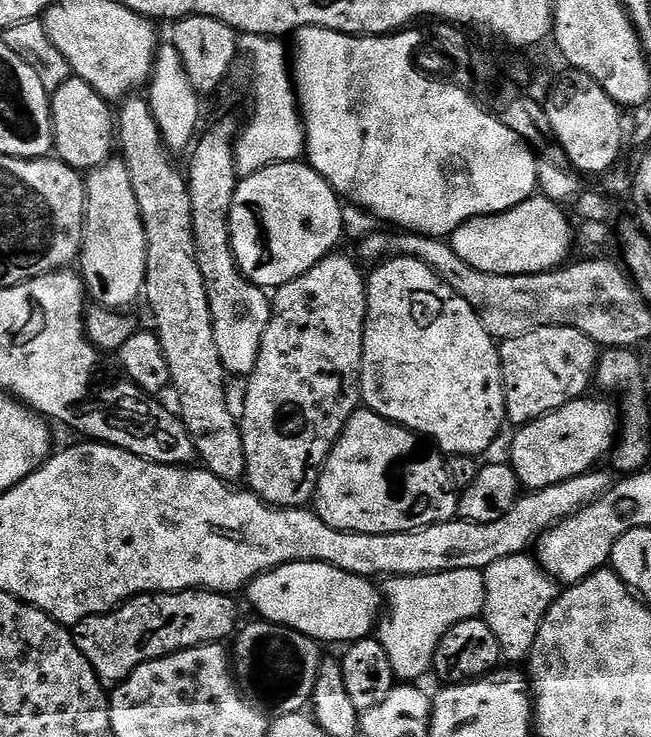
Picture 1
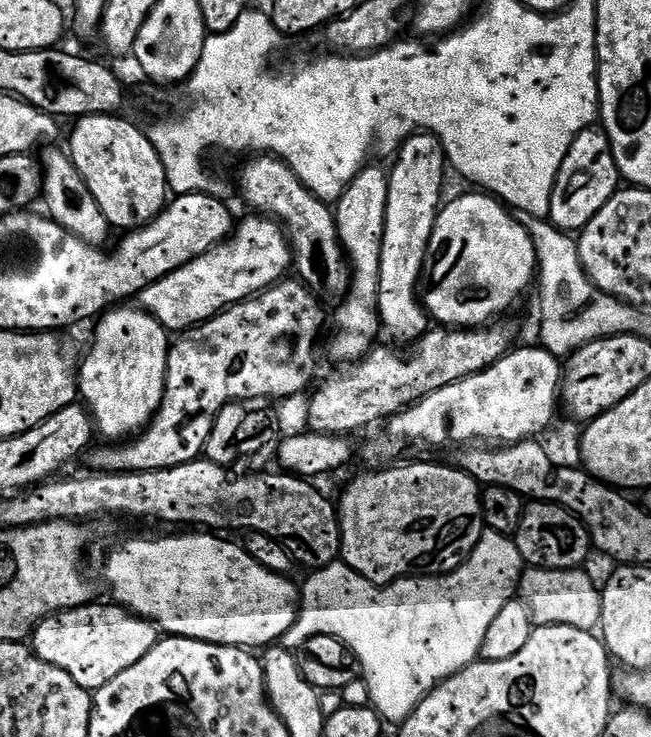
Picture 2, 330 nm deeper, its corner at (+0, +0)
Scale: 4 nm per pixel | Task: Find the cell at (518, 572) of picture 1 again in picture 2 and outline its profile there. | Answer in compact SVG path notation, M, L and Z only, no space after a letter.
M528 568L520 578L519 593L530 610L535 627L568 625L593 633L600 625L602 592L582 568L556 571L549 568Z

